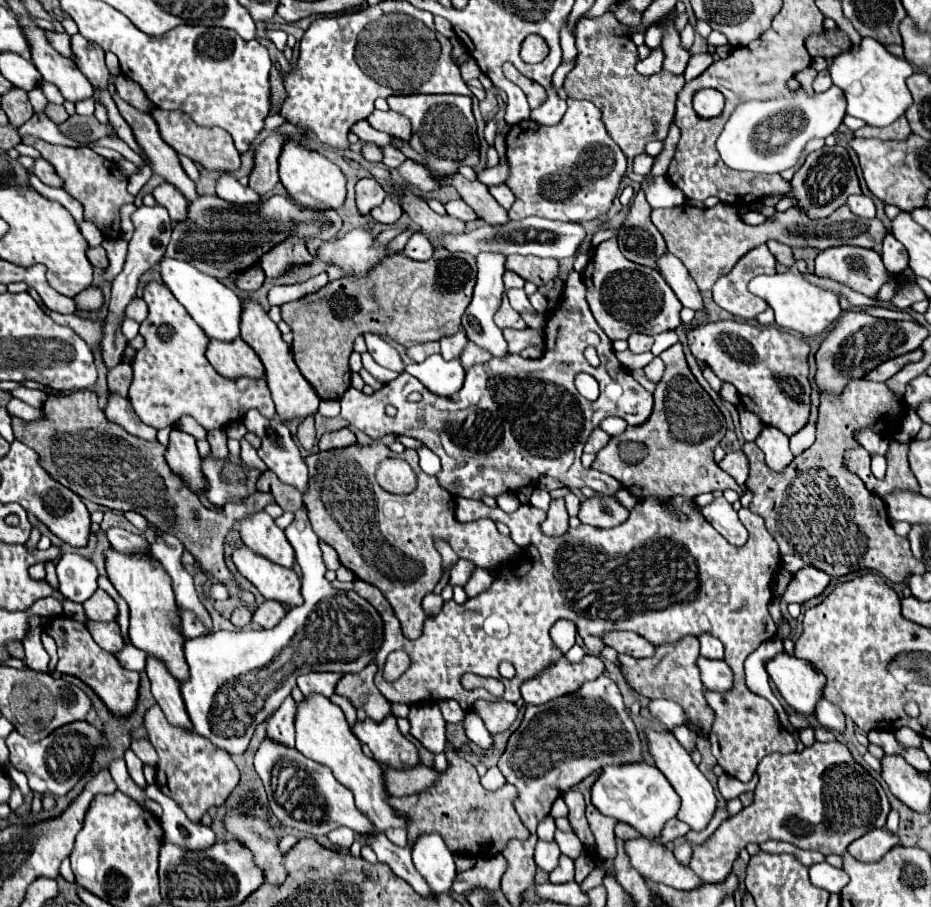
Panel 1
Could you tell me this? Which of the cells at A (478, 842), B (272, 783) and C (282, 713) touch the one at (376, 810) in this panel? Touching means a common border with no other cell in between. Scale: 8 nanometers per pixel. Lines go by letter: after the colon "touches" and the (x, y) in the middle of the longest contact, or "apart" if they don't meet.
A: touches (400, 811)
B: touches (339, 783)
C: touches (294, 724)

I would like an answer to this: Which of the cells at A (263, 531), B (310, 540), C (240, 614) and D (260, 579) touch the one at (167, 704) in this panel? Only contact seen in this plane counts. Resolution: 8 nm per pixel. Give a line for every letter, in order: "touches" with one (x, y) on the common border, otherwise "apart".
A: apart
B: touches (185, 707)
C: apart
D: apart

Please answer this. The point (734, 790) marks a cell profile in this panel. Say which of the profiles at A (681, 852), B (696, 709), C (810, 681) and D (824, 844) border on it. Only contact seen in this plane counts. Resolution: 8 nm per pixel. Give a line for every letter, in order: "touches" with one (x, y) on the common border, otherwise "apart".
A: apart
B: apart
C: apart
D: touches (756, 783)

